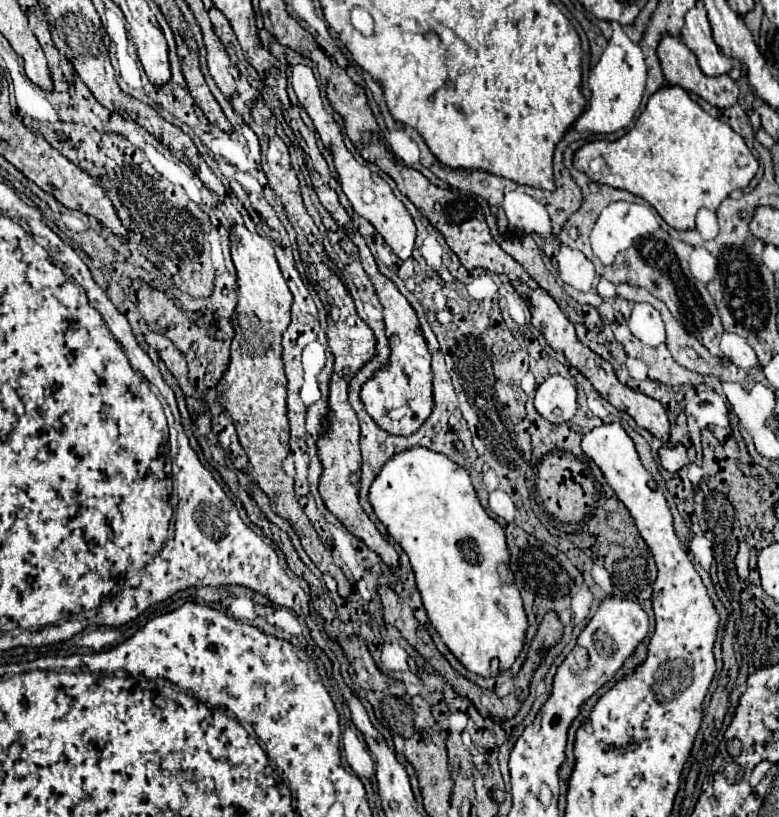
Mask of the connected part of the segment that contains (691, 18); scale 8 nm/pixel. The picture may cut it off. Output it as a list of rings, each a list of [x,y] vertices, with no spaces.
[[[694,6],[686,14],[680,38],[696,54],[698,66],[706,76],[720,76],[732,68],[732,60],[728,60],[712,40],[712,30],[702,6]]]

